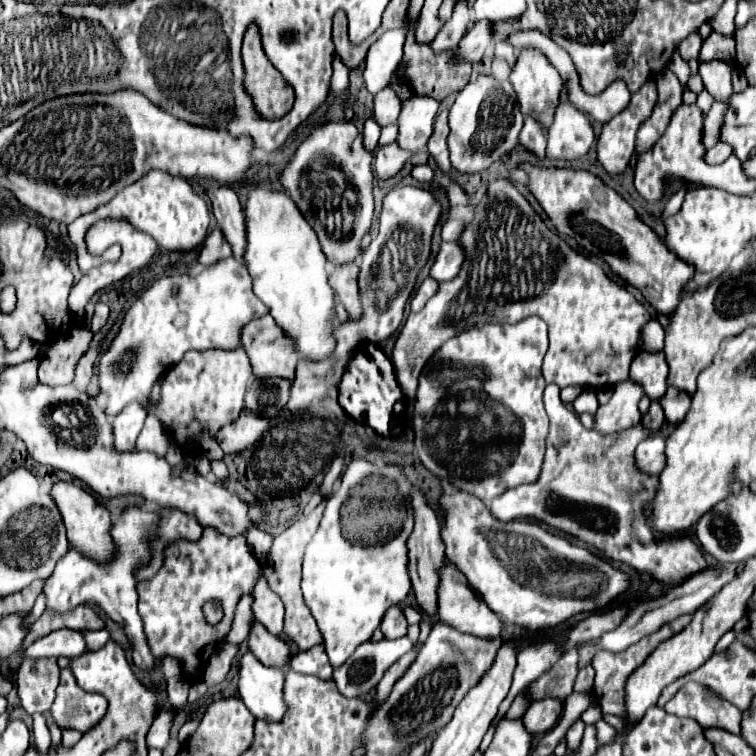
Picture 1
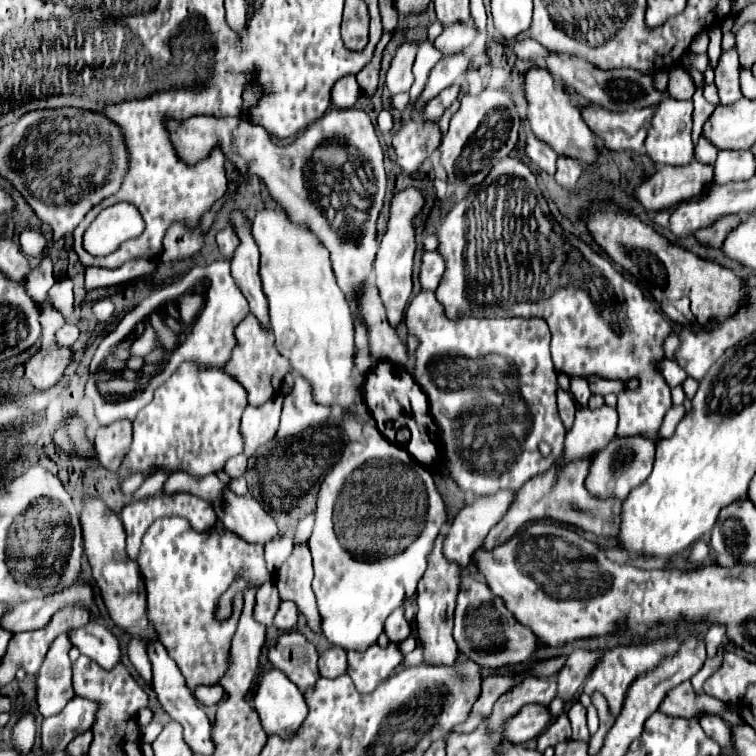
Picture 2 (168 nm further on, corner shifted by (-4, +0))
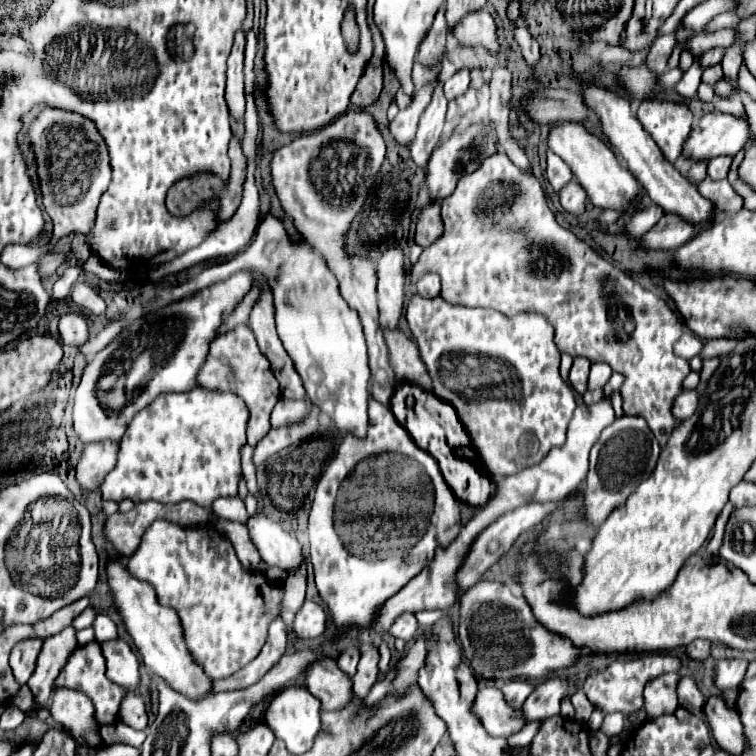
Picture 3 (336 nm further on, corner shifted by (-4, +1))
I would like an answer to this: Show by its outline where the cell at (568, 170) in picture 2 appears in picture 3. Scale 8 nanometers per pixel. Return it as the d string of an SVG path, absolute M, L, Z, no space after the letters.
M570 181L570 185L566 185L560 191L560 205L570 215L582 215L584 213L584 209L586 209L586 191L580 187L580 183Z

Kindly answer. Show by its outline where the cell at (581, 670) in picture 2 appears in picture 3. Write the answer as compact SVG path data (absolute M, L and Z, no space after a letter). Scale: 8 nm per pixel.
M552 677L548 681L540 683L520 709L524 723L540 721L540 719L546 719L550 715L558 715L560 701L564 695L566 695L566 681Z

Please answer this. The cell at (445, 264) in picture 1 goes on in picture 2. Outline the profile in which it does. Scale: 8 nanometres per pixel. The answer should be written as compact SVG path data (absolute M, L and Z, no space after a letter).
M438 250L434 252L426 252L422 258L422 270L420 270L420 284L422 290L436 290L436 286L442 280L444 274L444 260L442 254Z

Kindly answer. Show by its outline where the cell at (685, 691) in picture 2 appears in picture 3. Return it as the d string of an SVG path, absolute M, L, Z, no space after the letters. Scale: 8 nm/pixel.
M666 673L646 683L644 709L650 719L656 719L666 713L674 713L678 709L678 695L676 695L678 677L680 677L678 673Z

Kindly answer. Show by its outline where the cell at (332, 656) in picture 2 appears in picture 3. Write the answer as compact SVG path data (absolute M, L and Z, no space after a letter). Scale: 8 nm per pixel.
M350 647L350 649L342 651L342 655L340 655L340 659L338 659L338 667L352 677L352 675L356 673L358 661L360 661L360 651L358 651L358 647Z

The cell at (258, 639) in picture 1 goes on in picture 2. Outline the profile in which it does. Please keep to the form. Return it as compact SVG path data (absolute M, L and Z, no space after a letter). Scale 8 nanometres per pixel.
M300 632L280 634L274 646L268 646L268 660L274 668L282 670L302 692L312 686L320 674L316 668L318 652Z

